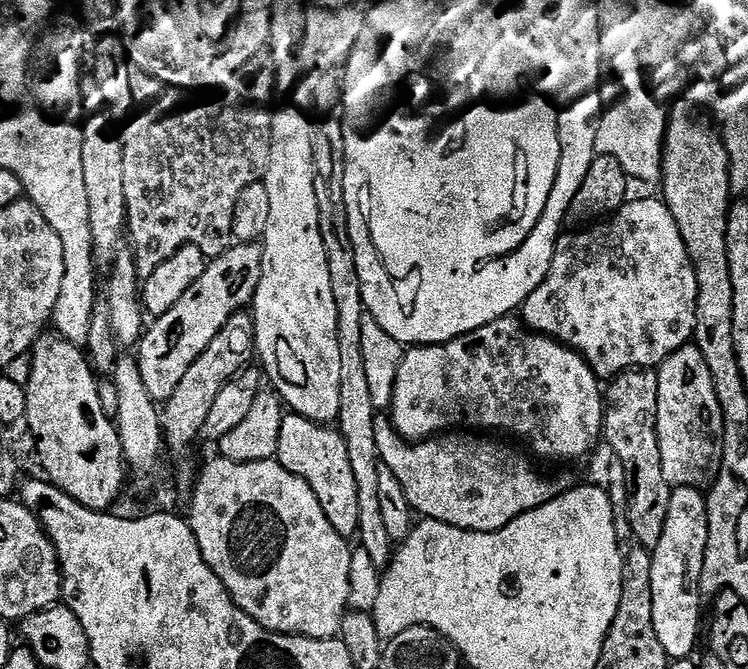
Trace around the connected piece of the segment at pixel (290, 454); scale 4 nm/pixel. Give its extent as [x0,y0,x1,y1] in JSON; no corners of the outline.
[275,415,358,538]

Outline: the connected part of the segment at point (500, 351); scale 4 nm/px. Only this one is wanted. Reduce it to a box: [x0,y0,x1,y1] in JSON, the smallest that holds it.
[390,315,605,460]

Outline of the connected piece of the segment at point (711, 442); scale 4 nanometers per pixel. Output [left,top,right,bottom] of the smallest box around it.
[658,342,724,489]

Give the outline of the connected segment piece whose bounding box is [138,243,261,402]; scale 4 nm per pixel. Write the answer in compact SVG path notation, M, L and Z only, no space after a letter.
M233 243L221 256L207 261L202 278L166 314L155 317L147 325L138 345L138 363L146 394L152 400L167 402L202 350L218 338L232 316L251 305L260 281L260 250L260 244Z

